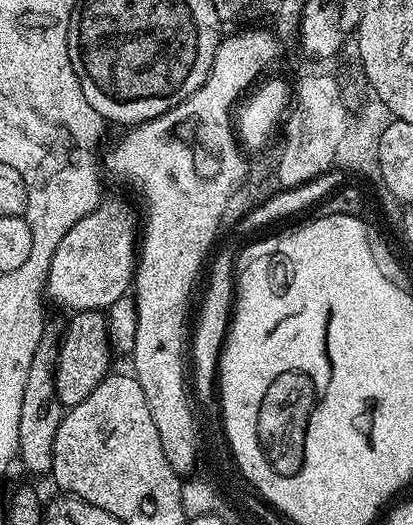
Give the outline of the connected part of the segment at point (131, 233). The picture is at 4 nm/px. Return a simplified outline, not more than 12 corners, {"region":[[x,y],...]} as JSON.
{"region":[[104,197],[49,264],[46,297],[107,312],[132,289],[137,214]]}

